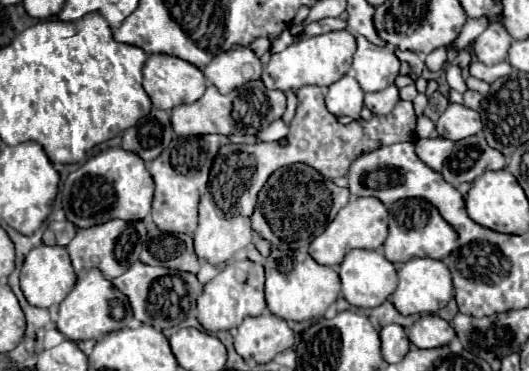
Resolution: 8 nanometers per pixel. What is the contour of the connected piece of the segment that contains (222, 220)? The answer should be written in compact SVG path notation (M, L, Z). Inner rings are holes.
M303 86L301 90L297 90L297 98L299 106L295 118L291 120L287 146L279 146L277 142L257 142L253 146L245 144L221 146L209 174L207 194L201 198L199 204L199 226L193 236L195 254L201 260L213 266L223 266L229 258L233 258L235 252L239 252L251 242L253 238L251 214L255 210L257 194L265 186L271 172L275 172L277 168L303 162L319 170L325 178L333 180L337 176L347 176L347 170L351 168L351 162L355 162L355 158L369 154L371 150L379 150L379 146L415 140L413 130L417 118L411 102L401 100L393 108L393 112L389 112L387 116L375 116L369 122L353 120L351 124L339 124L337 118L325 108L321 88Z

